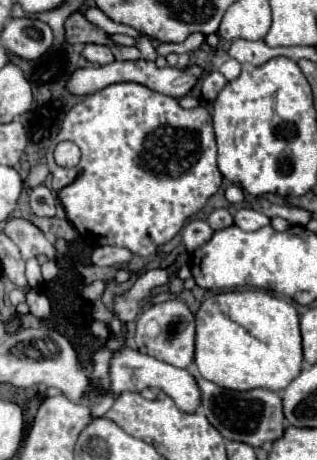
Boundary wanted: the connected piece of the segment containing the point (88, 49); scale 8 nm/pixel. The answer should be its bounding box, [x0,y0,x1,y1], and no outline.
[81,44,113,64]

